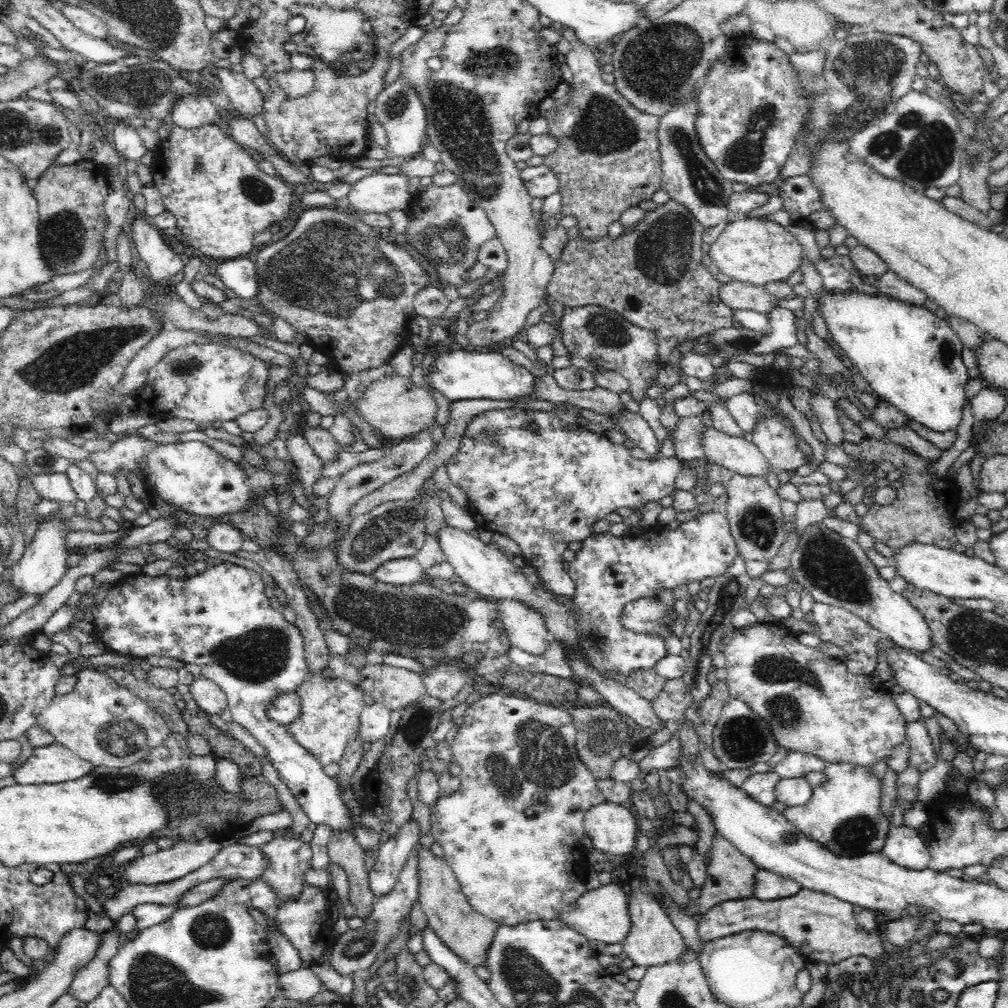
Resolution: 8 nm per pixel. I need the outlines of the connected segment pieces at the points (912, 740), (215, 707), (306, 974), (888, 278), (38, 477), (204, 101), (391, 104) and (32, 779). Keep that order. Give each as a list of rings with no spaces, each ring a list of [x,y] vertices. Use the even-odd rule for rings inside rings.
[[[922,721],[907,724],[907,743],[910,746],[908,764],[915,766],[920,772],[930,770],[939,760],[928,735],[928,728]]]
[[[201,675],[192,681],[189,689],[188,697],[193,699],[204,713],[219,716],[227,714],[229,705],[226,694],[212,680]]]
[[[309,967],[282,974],[278,979],[279,992],[286,998],[298,1001],[314,998],[322,985],[321,980]]]
[[[890,269],[886,270],[876,280],[875,288],[886,297],[892,297],[914,306],[922,306],[927,298],[923,290],[908,284],[908,282]]]
[[[62,472],[35,474],[31,477],[34,490],[45,500],[56,504],[59,502],[73,502],[77,494],[71,487],[69,478]]]
[[[180,98],[176,106],[172,106],[173,123],[181,128],[196,130],[208,124],[218,126],[222,116],[217,107],[208,98]]]
[[[401,75],[391,86],[384,88],[375,101],[378,123],[384,127],[388,135],[388,156],[410,157],[418,153],[422,149],[422,138],[427,130],[427,112],[419,92],[416,92]]]
[[[60,743],[34,749],[26,762],[15,770],[16,783],[21,785],[56,784],[90,774],[94,765],[78,758]]]

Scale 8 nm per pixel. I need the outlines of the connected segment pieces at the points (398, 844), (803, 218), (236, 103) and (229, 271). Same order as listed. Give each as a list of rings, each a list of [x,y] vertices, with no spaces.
[[[410,819],[380,846],[373,869],[369,872],[369,885],[374,898],[385,897],[394,888],[408,856],[419,844],[421,836],[418,822]]]
[[[808,175],[787,178],[778,195],[783,198],[782,209],[791,213],[792,224],[815,233],[822,230],[832,232],[832,216],[821,204],[820,193]]]
[[[217,68],[222,81],[224,95],[232,102],[232,109],[237,115],[253,120],[263,116],[264,94],[250,81],[244,73],[237,74],[227,68]]]
[[[248,256],[221,260],[213,272],[238,298],[252,299],[257,295],[259,282],[255,262]]]

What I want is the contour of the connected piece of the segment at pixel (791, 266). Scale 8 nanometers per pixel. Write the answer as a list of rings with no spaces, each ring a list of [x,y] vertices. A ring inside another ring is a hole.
[[[734,218],[734,222],[726,225],[724,232],[710,245],[709,255],[719,268],[719,272],[730,276],[732,281],[750,283],[754,286],[764,286],[768,282],[786,281],[799,268],[803,258],[802,245],[786,230],[784,226],[766,218]]]

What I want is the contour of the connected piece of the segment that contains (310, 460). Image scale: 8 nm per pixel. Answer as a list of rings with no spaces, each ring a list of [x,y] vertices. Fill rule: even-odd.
[[[301,433],[288,435],[285,441],[290,456],[296,462],[298,476],[304,482],[304,495],[307,500],[311,500],[315,495],[313,484],[321,475],[324,463]]]

